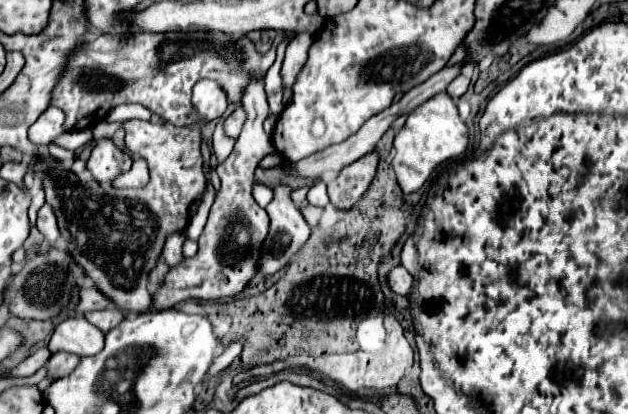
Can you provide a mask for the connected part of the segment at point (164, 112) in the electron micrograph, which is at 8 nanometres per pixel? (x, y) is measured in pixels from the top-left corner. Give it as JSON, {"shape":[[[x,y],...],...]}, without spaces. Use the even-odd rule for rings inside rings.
{"shape":[[[89,30],[81,40],[83,46],[77,48],[77,54],[69,60],[69,66],[65,70],[65,78],[61,78],[61,84],[57,84],[57,90],[53,94],[53,106],[61,108],[67,116],[65,130],[83,130],[93,128],[97,122],[105,120],[105,114],[109,108],[129,102],[139,102],[145,108],[149,108],[153,114],[157,114],[161,120],[167,120],[175,126],[187,126],[197,122],[197,114],[191,106],[191,88],[201,78],[217,80],[229,102],[239,102],[245,86],[253,76],[265,74],[271,64],[275,62],[275,48],[271,48],[265,56],[255,52],[253,42],[247,36],[241,38],[229,38],[221,32],[161,32],[161,34],[101,34],[97,30]]]}

